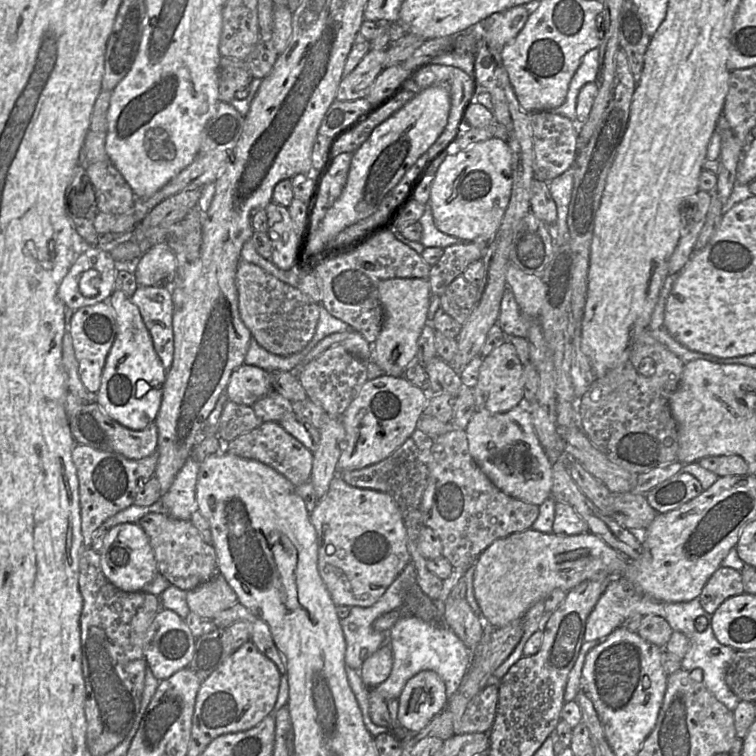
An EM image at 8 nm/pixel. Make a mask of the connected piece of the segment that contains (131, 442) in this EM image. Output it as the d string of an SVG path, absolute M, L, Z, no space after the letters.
M96 401L83 403L76 414L70 416L69 425L75 444L114 452L131 460L145 458L157 450L158 430L155 421L142 430L129 429L109 417Z

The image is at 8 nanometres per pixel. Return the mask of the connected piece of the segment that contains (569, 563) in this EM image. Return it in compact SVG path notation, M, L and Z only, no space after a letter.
M530 528L497 539L478 556L474 564L474 596L487 620L487 625L493 629L502 628L514 620L522 619L535 603L543 600L555 588L570 591L586 580L622 577L627 564L628 560L622 554L590 532L574 536L558 536Z

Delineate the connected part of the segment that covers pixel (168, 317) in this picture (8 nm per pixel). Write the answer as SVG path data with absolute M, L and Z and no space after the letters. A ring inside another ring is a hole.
M138 285L130 301L138 307L151 335L154 349L167 371L172 365L174 354L173 302L170 285ZM156 295L162 297L161 302L154 300Z

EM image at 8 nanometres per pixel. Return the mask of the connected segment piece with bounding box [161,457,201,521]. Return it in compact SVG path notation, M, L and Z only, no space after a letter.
M189 457L176 475L170 490L162 495L161 503L164 513L170 517L191 521L192 514L198 510L196 484L200 464Z

